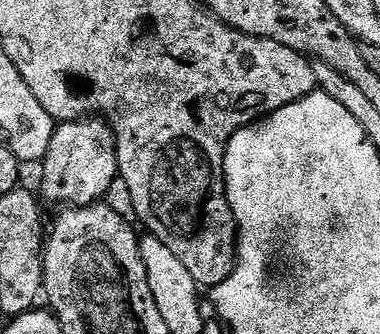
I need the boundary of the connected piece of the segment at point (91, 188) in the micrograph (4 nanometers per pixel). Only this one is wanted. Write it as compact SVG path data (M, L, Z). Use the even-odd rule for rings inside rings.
M82 118L67 120L56 125L49 147L49 153L43 161L45 169L41 172L41 188L45 196L57 206L72 206L88 208L90 204L104 201L107 190L111 190L111 182L119 178L117 171L117 140L113 137L113 130L101 118Z

